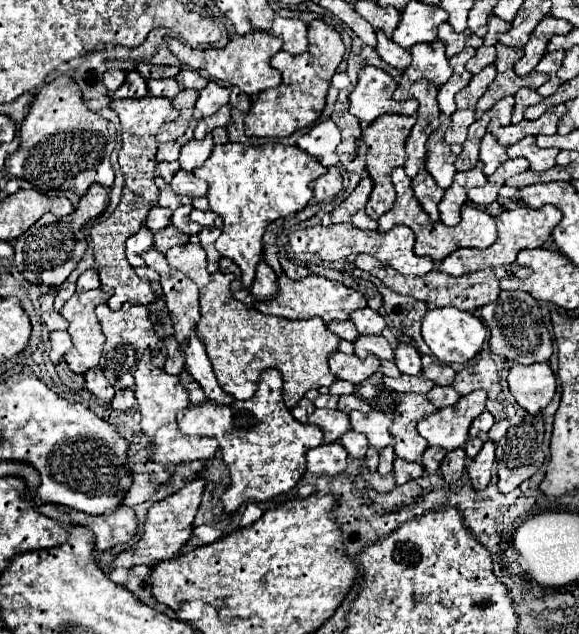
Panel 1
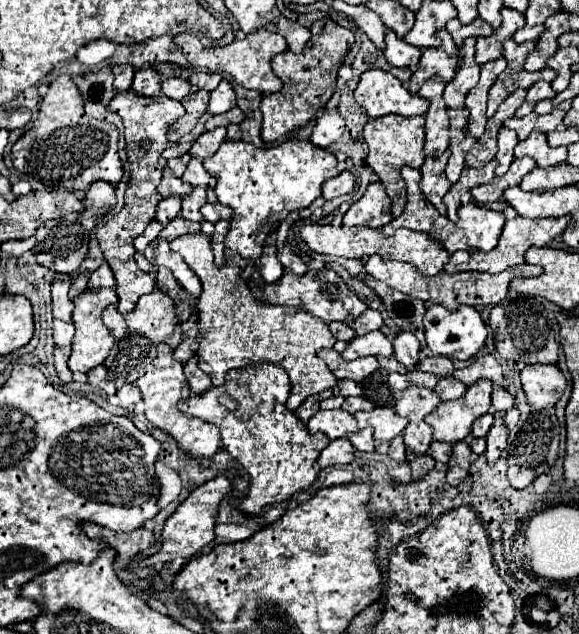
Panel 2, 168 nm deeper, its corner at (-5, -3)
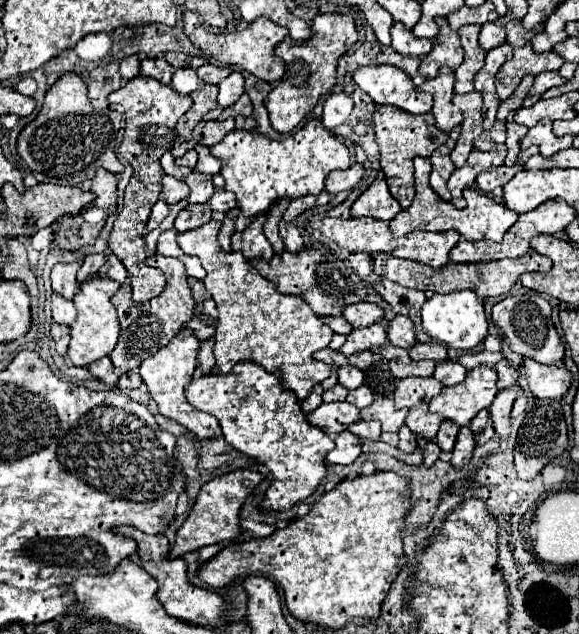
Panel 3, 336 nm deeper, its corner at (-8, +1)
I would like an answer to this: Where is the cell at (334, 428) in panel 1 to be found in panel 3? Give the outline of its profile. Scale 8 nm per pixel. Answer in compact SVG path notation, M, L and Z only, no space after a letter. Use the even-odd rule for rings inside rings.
M329 402L321 404L307 416L309 424L321 428L325 434L339 434L347 430L353 422L361 420L359 408L349 402Z

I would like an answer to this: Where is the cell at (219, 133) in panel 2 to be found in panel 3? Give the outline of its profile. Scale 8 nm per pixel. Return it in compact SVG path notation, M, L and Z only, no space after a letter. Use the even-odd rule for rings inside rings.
M233 118L223 120L223 122L221 122L221 120L205 122L201 144L205 144L205 146L213 146L213 144L221 142L221 140L223 140L223 136L225 136L225 134L229 134L233 128L235 128L235 120L233 120Z

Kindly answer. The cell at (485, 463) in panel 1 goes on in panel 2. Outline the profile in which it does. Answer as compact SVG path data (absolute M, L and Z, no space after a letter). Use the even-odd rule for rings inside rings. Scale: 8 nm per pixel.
M494 412L494 426L490 428L488 436L486 436L486 442L488 442L488 448L486 448L486 462L488 464L494 464L498 458L500 458L500 452L506 448L506 438L508 438L508 430L504 426L504 420L502 420L502 414L500 412Z

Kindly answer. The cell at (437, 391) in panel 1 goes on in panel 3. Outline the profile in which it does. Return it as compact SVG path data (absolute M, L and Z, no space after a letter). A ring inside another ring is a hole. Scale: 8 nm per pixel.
M447 358L445 362L439 362L439 364L437 364L433 376L435 376L443 386L455 386L455 384L463 382L465 374L467 374L467 370L465 370L459 362Z

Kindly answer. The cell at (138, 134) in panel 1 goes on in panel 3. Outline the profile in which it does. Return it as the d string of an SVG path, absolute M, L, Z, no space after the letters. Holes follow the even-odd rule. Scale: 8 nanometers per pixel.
M135 76L129 82L125 82L117 92L111 92L109 102L121 104L125 108L127 126L125 126L125 136L119 146L119 152L133 166L131 182L125 188L125 204L123 204L121 214L115 220L115 226L113 226L113 232L109 238L109 248L127 268L129 284L133 288L133 300L143 302L143 300L155 298L167 286L165 274L161 274L161 270L149 268L145 264L147 256L145 256L143 230L147 226L149 212L161 194L163 168L159 164L159 158L167 150L173 148L175 136L177 136L177 130L175 130L177 120L191 108L191 98L177 94L171 86L161 84L155 78Z

